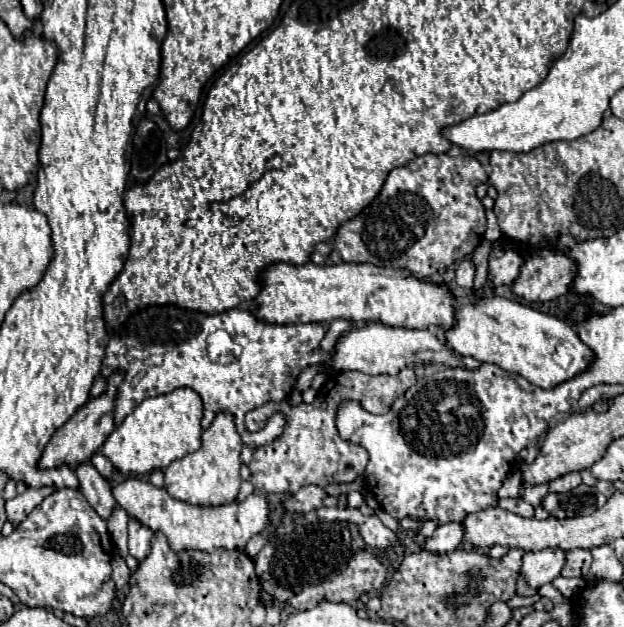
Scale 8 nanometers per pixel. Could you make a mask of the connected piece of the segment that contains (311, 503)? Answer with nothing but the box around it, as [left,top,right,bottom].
[285,484,325,512]

